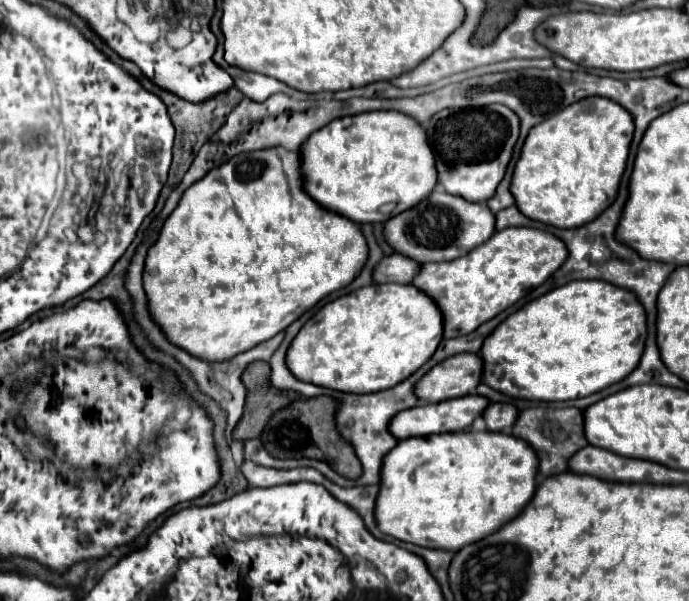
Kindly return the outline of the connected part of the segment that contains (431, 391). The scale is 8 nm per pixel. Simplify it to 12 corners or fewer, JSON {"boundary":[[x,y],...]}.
{"boundary":[[459,353],[415,385],[421,403],[469,395],[481,381],[481,357]]}

